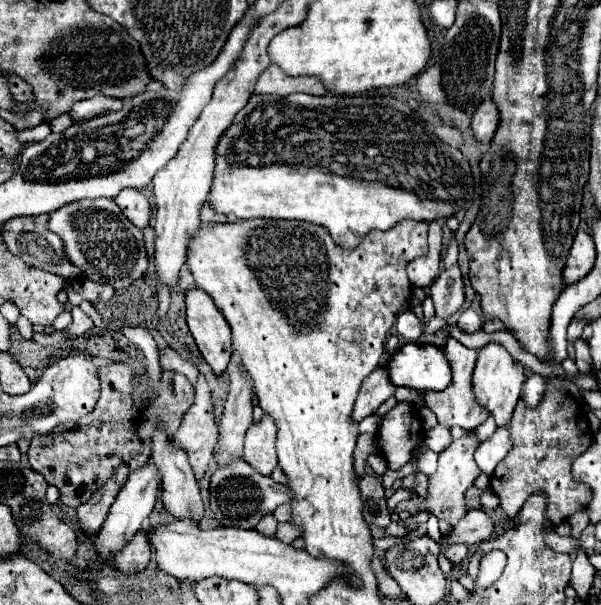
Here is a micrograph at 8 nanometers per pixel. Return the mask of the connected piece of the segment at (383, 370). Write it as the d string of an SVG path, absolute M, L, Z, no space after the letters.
M379 366L373 370L365 380L359 390L355 410L353 410L353 420L361 422L365 416L373 414L389 396L395 394L395 384L391 384L391 378L387 376L387 366Z

